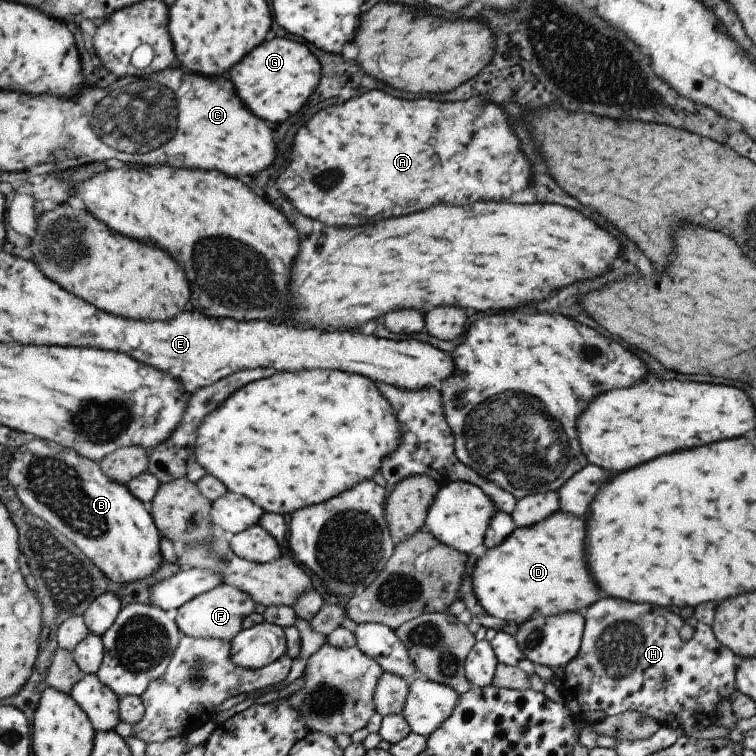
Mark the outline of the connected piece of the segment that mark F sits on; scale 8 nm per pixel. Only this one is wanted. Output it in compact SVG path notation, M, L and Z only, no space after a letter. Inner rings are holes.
M219 585L209 592L191 598L191 600L176 608L177 615L174 623L182 635L191 638L214 638L229 643L242 629L243 620L254 613L254 608L255 602L251 596L247 596L247 593L241 592L235 586Z

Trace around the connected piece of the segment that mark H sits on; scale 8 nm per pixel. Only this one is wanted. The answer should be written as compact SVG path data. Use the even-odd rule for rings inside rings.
M601 598L582 614L584 627L579 652L563 667L563 703L575 723L591 726L607 716L637 711L681 735L700 730L707 722L709 727L718 724L720 716L716 714L716 705L721 698L738 692L735 689L735 668L742 658L735 656L713 636L710 625L697 622L692 616L683 619L672 609L651 604L627 604L615 598ZM683 626L693 628L689 640L679 638Z

